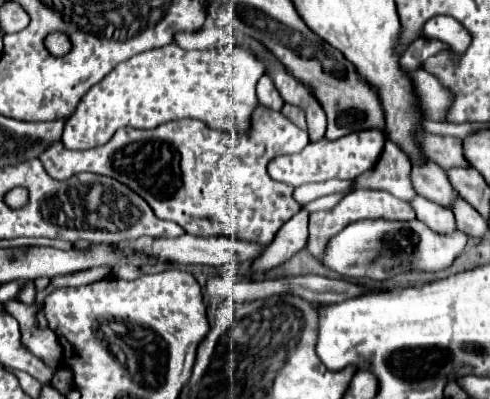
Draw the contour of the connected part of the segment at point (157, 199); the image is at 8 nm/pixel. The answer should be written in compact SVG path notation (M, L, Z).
M259 107L259 111L255 111L253 129L249 135L219 133L215 129L207 129L205 123L199 123L195 119L181 119L181 121L165 123L163 127L155 127L151 131L121 127L109 143L87 151L71 151L63 143L55 143L39 159L43 161L45 171L57 181L71 179L73 175L85 171L115 177L127 187L131 187L135 193L139 193L151 205L151 209L159 219L175 221L191 235L201 235L201 237L225 235L229 239L257 241L269 245L277 235L277 231L301 209L301 205L291 197L293 187L287 187L285 183L277 183L267 175L267 165L271 159L279 155L299 153L307 143L309 137L307 133L303 133L303 129L295 127L281 113Z

